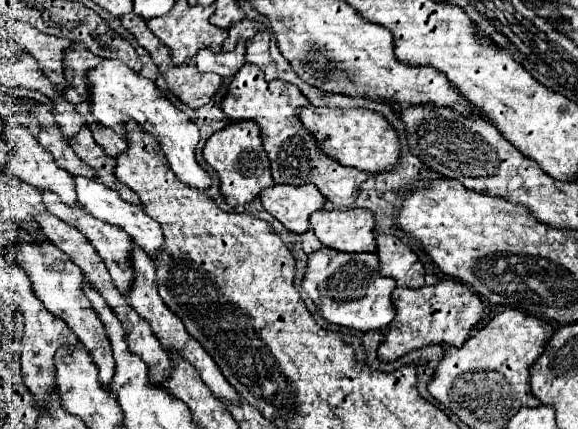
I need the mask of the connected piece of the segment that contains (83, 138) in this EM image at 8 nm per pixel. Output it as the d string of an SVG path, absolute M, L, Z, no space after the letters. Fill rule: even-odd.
M83 126L81 132L77 136L73 136L71 140L67 140L71 144L71 148L75 150L75 154L87 164L91 166L95 172L97 172L97 180L101 184L105 184L107 188L111 190L117 190L119 196L125 200L125 202L131 202L131 204L141 204L139 202L139 196L133 194L133 190L129 190L129 186L123 186L123 182L119 182L115 178L115 158L107 156L103 152L103 148L99 144L95 144L93 136L91 136L91 130L89 126Z

